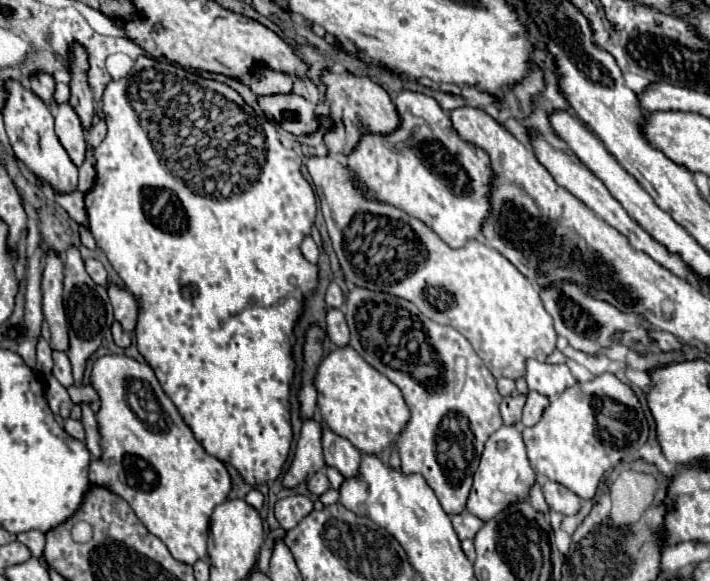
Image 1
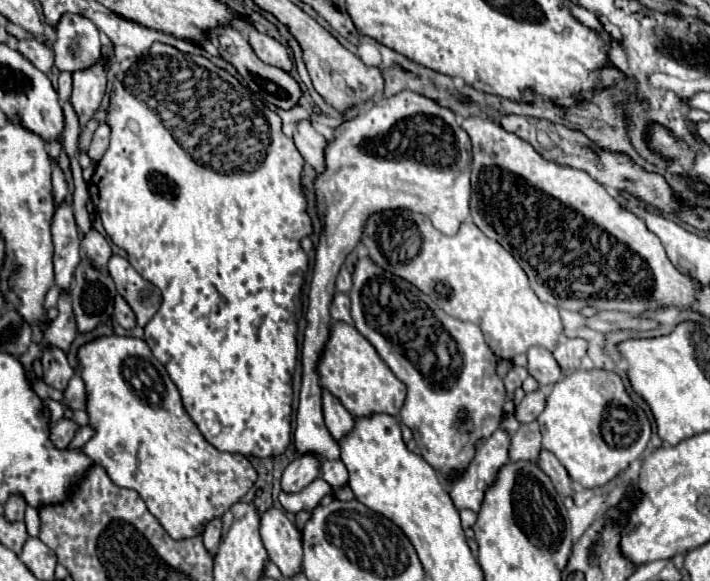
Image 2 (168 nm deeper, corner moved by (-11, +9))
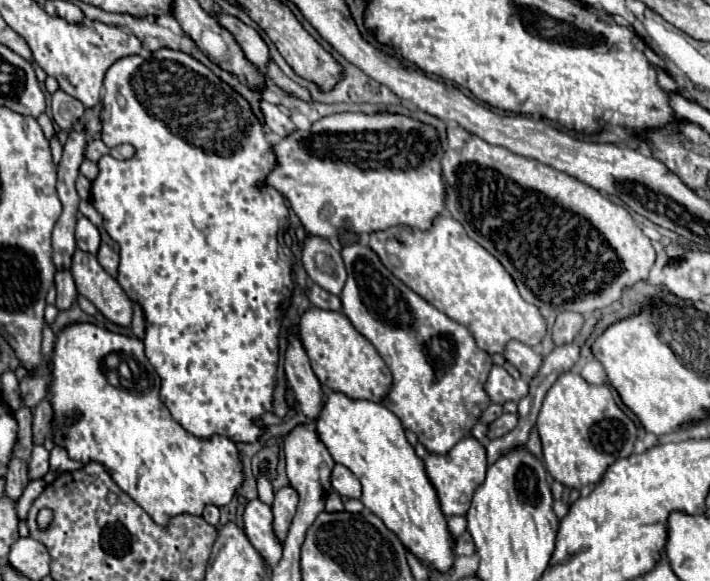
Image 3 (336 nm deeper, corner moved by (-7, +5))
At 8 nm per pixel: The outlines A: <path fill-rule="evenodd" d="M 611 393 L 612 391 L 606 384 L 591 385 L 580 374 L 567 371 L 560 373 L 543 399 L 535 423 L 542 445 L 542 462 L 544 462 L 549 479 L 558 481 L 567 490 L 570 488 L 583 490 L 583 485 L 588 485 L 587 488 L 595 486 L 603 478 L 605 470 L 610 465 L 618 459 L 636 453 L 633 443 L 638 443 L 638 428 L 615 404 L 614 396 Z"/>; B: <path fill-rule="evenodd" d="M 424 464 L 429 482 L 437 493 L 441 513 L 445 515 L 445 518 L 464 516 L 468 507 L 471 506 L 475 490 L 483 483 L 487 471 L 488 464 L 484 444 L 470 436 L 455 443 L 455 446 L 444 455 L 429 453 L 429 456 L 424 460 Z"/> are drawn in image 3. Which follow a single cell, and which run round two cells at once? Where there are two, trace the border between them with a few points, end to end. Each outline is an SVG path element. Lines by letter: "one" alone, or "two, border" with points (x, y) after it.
A: one
B: one

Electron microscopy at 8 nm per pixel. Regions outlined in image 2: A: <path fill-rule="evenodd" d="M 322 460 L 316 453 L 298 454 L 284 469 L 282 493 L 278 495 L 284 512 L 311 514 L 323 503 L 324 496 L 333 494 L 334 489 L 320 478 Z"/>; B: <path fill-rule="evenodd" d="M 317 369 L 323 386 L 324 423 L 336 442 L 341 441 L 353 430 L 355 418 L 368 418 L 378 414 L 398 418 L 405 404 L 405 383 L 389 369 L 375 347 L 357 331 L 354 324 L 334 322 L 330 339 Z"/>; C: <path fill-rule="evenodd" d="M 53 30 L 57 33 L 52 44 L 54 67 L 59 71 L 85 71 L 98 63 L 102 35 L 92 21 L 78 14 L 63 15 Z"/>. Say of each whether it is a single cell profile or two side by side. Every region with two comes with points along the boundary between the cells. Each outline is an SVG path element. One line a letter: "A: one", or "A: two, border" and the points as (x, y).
A: two, border (319, 478), (315, 478), (307, 486), (299, 490), (282, 492)
B: two, border (323, 388), (325, 387), (354, 418)
C: one

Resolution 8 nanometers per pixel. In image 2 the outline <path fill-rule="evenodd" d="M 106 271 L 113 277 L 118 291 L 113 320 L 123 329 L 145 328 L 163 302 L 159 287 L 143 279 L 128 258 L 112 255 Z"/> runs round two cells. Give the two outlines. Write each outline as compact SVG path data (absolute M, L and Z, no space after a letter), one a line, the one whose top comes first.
M112 255L106 271L114 279L118 296L123 297L135 313L137 326L145 328L163 302L159 287L143 279L128 258Z
M121 296L115 297L113 320L118 322L118 325L121 325L123 329L133 329L137 326L135 313Z

